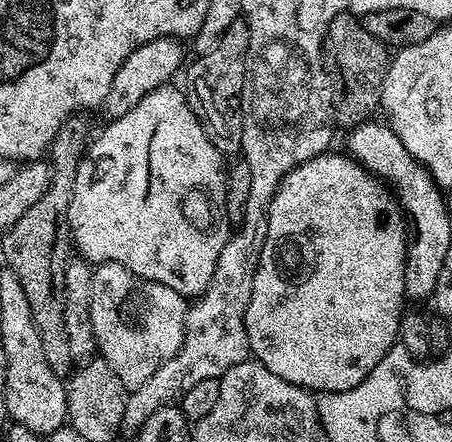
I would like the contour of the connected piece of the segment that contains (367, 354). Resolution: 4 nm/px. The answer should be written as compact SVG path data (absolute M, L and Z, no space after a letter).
M326 154L316 156L307 162L298 164L297 167L291 169L283 178L283 182L277 187L277 193L273 195L273 201L269 207L269 221L267 222L267 238L263 242L263 250L259 258L259 266L255 274L255 282L251 292L251 302L247 306L247 314L245 315L245 329L247 330L247 338L249 339L249 351L262 364L267 366L267 370L271 370L271 374L279 374L279 378L283 378L287 382L291 382L300 388L307 388L317 394L326 392L346 392L355 386L359 386L359 382L363 382L367 378L367 374L371 374L371 370L375 370L375 366L379 366L379 362L391 350L393 344L398 343L397 331L403 328L403 309L407 304L405 294L405 245L407 243L407 221L402 213L400 204L397 203L396 195L382 181L378 180L373 173L366 170L363 165L358 164L352 156L342 154L342 156L333 156L334 154Z

